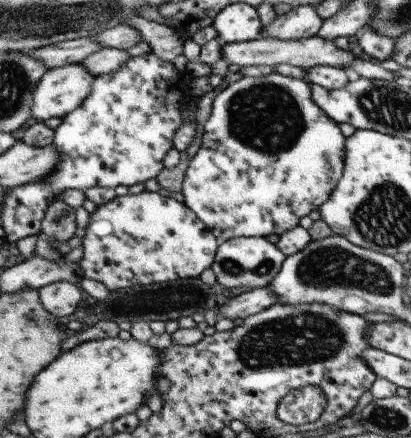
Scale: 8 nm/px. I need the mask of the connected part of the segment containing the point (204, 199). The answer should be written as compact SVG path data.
M273 70L262 77L241 77L231 83L226 89L213 99L212 111L202 134L202 144L197 153L191 158L189 168L184 178L184 201L195 214L199 215L204 223L218 237L219 244L235 237L266 237L277 234L279 237L295 228L299 218L307 216L311 210L323 204L331 194L333 187L342 175L342 162L344 157L344 136L341 134L339 124L331 119L315 104L307 80L291 78Z

